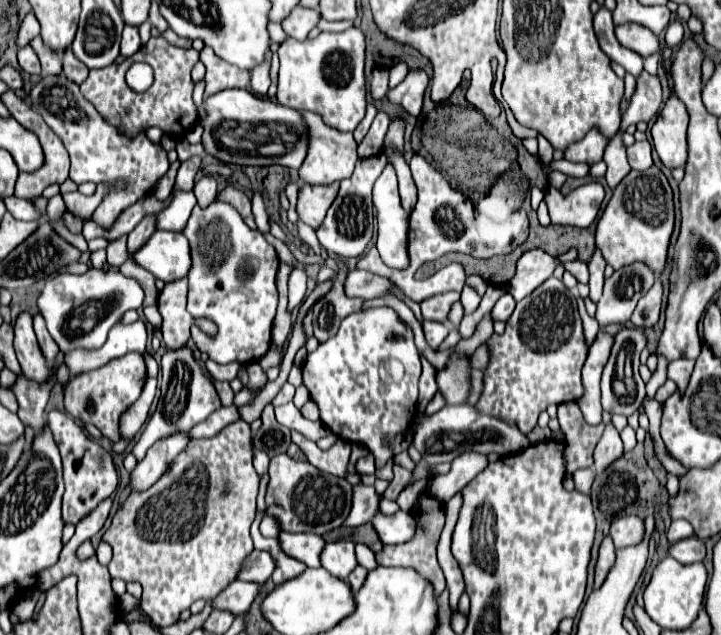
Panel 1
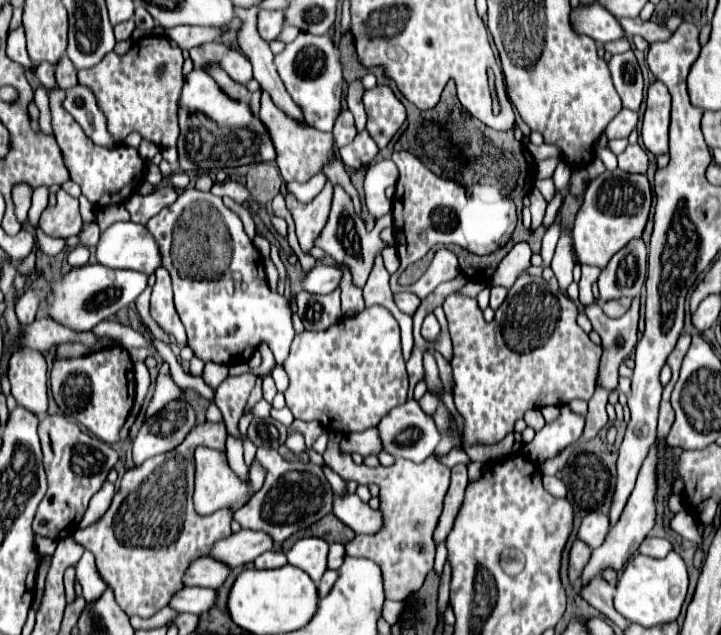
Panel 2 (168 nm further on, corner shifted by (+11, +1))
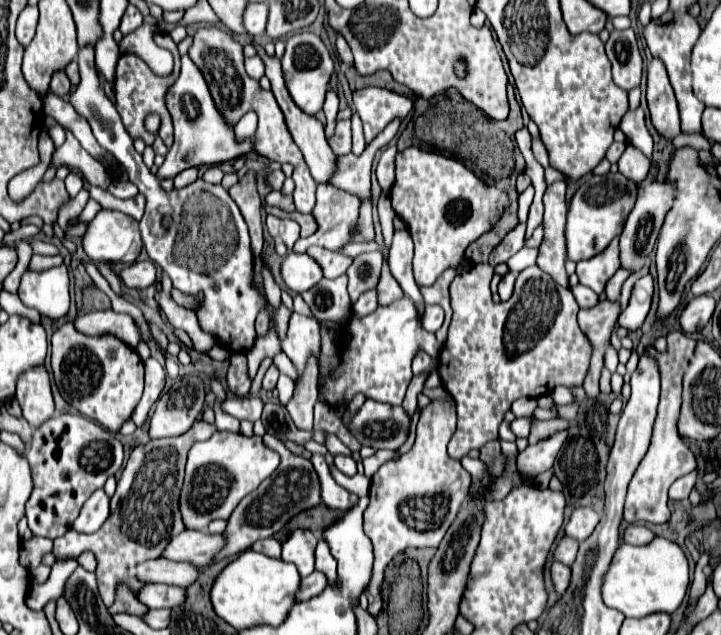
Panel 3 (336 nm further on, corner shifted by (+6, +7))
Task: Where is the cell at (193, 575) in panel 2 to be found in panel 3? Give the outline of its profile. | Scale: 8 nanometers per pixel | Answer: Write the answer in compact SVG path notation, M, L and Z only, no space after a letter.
M153 559L145 565L137 567L137 577L145 583L167 583L189 587L201 575L201 569L187 561L171 561L171 559Z

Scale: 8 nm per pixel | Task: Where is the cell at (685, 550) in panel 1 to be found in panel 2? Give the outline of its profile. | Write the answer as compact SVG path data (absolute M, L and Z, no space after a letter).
M646 537L646 541L642 541L638 553L640 555L648 555L648 557L666 557L670 549L672 549L672 543L668 539Z

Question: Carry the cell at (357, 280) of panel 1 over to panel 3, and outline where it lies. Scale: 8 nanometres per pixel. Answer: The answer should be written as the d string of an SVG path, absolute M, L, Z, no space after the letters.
M291 251L291 253L287 253L287 257L281 265L281 275L283 275L287 289L291 289L293 293L303 293L303 291L315 287L323 279L323 269L307 253L299 255L299 253Z

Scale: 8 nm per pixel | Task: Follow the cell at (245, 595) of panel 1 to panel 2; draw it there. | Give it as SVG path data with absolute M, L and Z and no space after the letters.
M186 587L172 597L168 607L172 607L176 613L204 613L208 611L216 601L216 591L214 589L204 589L204 587Z

